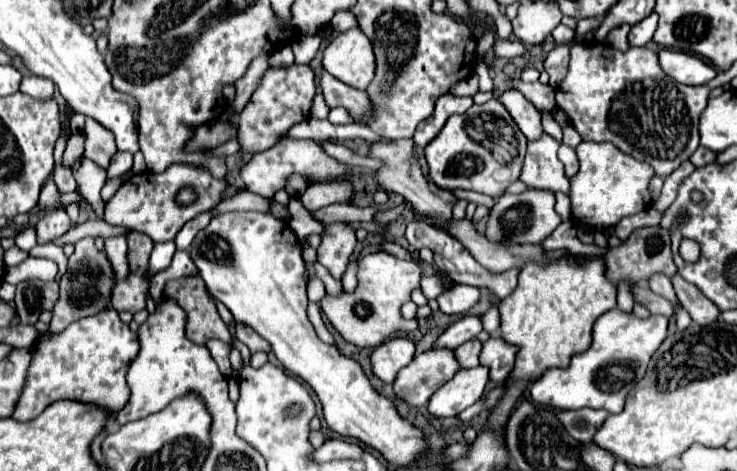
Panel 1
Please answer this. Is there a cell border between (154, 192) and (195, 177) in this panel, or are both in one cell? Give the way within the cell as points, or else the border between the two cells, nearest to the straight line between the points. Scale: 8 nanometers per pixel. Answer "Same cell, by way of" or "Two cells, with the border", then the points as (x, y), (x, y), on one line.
Same cell, by way of (161, 196), (174, 188)

